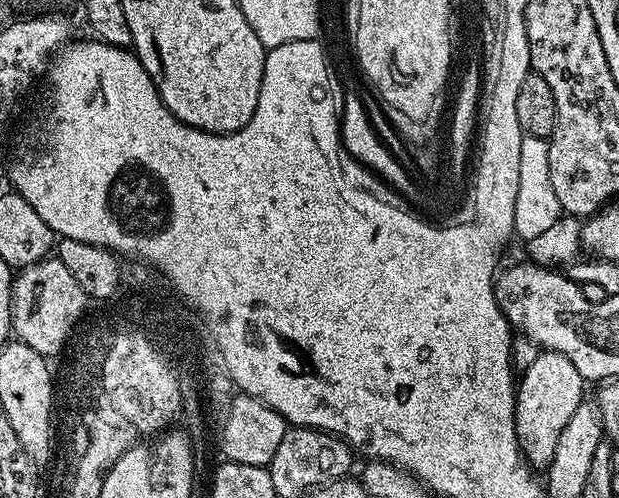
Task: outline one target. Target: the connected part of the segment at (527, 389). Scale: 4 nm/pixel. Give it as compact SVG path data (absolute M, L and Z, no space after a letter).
M542 350L531 361L531 365L520 376L517 383L517 404L515 405L515 433L521 446L521 454L537 469L548 468L555 457L555 444L559 433L567 426L567 421L579 409L586 398L586 380L582 379L579 369L563 357L563 353Z

